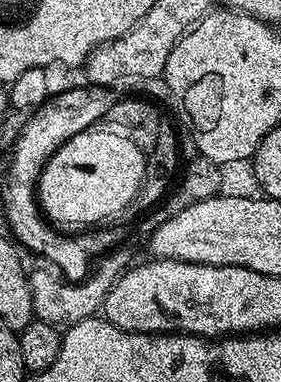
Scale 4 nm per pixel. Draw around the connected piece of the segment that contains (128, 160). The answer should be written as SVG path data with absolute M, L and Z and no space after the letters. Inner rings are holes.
M104 128L84 130L79 136L71 136L71 140L51 156L37 184L37 197L45 217L52 225L69 232L81 232L116 219L113 217L120 210L133 206L133 197L139 192L145 175L145 155L146 151L131 144L131 140L123 140L123 136L115 136L115 132Z

